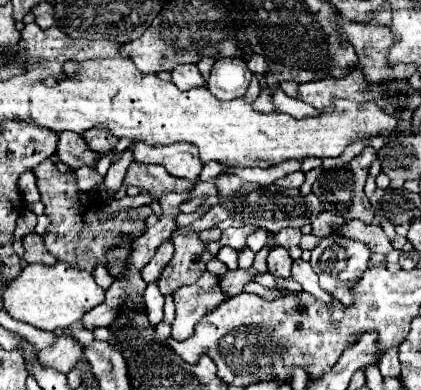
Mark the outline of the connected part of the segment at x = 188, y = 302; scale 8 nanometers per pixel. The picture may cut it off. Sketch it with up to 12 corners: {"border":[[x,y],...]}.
{"border":[[204,272],[176,290],[172,338],[186,340],[196,322],[226,300],[218,276]]}

